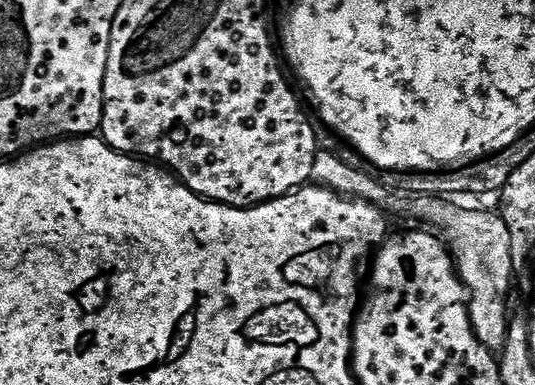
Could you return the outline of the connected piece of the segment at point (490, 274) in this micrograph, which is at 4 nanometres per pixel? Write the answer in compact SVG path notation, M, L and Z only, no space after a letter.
M317 151L316 172L324 179L321 180L323 187L353 200L365 200L384 210L393 208L404 216L413 216L414 219L421 220L424 223L421 225L431 226L433 229L444 228L442 239L452 253L456 270L469 295L468 313L474 334L487 348L502 349L507 340L510 323L508 291L514 288L514 277L510 258L510 230L506 230L506 222L499 211L479 212L476 208L463 208L460 205L463 203L453 202L443 196L413 195L411 198L397 198L371 171L363 172L362 169L347 164L342 157L343 155L335 152Z

